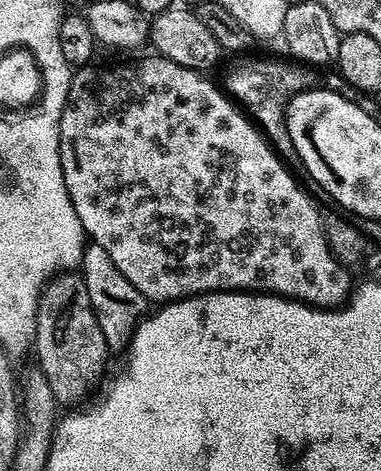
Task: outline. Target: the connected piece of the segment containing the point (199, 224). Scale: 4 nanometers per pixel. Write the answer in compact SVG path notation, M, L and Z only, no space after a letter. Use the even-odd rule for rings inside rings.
M158 54L145 56L134 64L123 65L121 72L114 76L109 68L93 67L76 69L70 79L70 90L66 105L63 106L59 130L63 178L86 237L107 250L123 277L145 296L146 301L172 302L187 300L190 296L204 296L206 292L242 291L284 296L287 300L299 300L302 304L328 309L334 303L333 276L343 272L343 265L329 249L326 229L321 229L320 210L313 205L312 198L297 185L298 177L286 167L261 128L221 88L217 89L204 71L180 65L169 57Z

